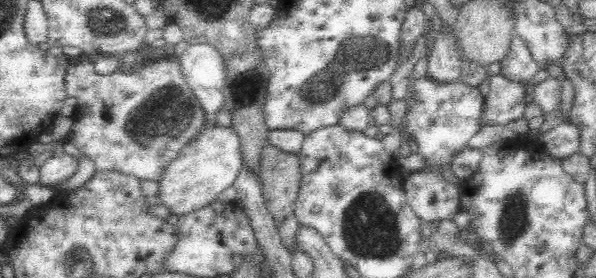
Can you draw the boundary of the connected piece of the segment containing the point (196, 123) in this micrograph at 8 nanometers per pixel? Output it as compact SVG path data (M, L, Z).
M160 54L160 57L150 57L148 61L129 71L119 69L108 75L99 75L88 56L81 55L67 64L64 81L67 95L75 97L77 101L67 139L94 163L96 171L114 170L139 180L158 181L163 169L198 135L206 121L200 102L181 74L178 58Z

